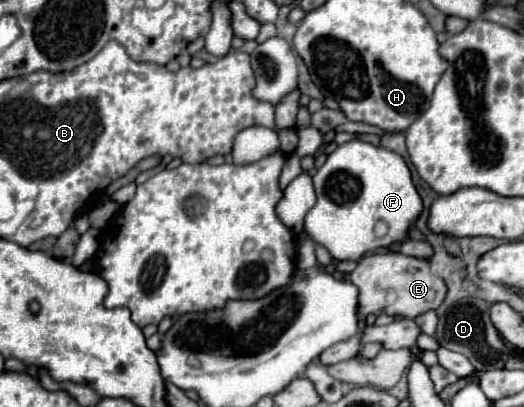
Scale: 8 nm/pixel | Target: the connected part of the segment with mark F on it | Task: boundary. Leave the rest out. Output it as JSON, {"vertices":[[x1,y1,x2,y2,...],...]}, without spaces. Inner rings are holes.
{"vertices":[[360,139,348,141,336,147,336,151,328,155,326,163,314,175,314,189,318,201,306,213,304,231,308,229,308,235,314,239,314,243,326,247,332,259,336,261,360,261,370,251,406,241,410,225,414,225,414,221,420,217,424,209,422,197,412,183,412,175,404,159,394,151,388,151,384,147,374,147,372,143],[380,227,384,227,386,233,376,233]]}

